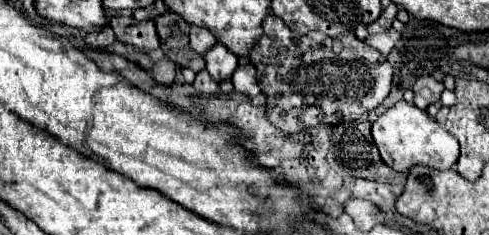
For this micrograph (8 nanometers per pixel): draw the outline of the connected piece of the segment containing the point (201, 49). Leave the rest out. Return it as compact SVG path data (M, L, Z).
M191 25L191 47L199 53L199 55L205 55L213 45L217 43L217 39L203 27L197 27L197 25Z

